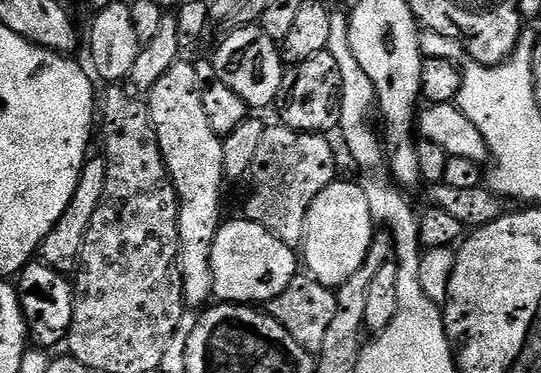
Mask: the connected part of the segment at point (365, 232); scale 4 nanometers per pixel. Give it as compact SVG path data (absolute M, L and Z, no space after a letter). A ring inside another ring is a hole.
M337 179L331 186L319 193L308 211L308 221L305 225L303 261L310 269L308 271L317 282L330 289L338 289L355 273L359 272L367 260L375 234L375 224L367 195L361 187L353 191L353 195L345 195L348 180Z

